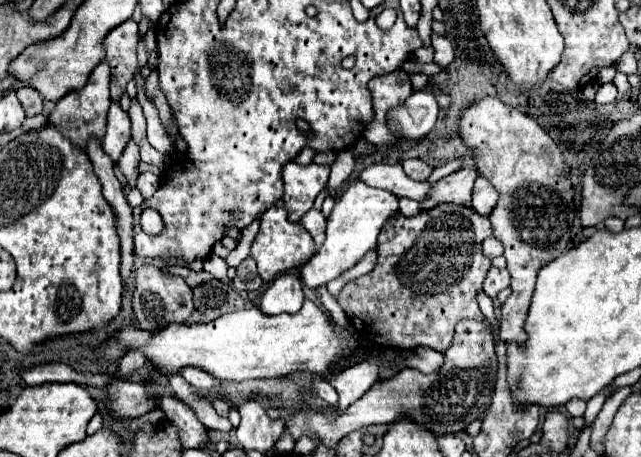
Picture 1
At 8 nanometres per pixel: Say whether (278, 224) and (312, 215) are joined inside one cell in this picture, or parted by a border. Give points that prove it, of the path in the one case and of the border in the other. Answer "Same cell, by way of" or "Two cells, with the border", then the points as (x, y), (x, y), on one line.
Two cells, with the border (300, 222), (313, 238), (316, 252)

